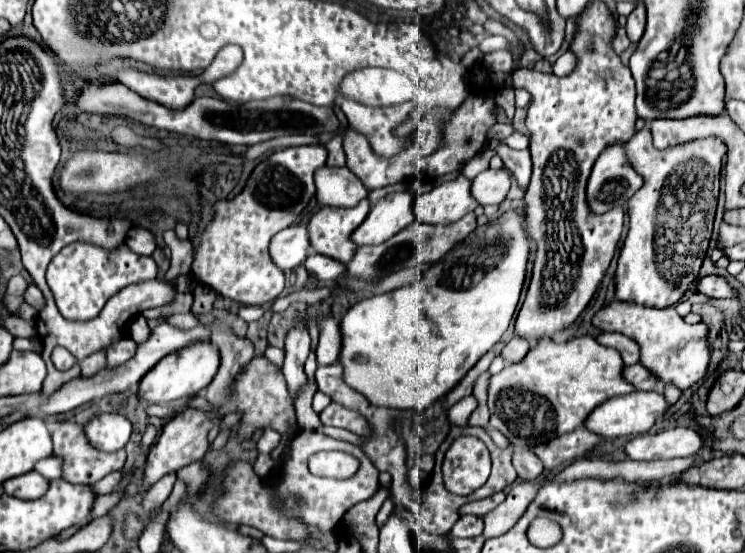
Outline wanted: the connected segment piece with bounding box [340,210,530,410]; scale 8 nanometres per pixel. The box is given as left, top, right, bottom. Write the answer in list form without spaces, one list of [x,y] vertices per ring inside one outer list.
[[[508,210],[498,220],[474,230],[464,242],[458,242],[444,258],[422,272],[418,282],[356,302],[340,322],[340,364],[344,366],[346,384],[376,402],[376,406],[386,408],[424,410],[442,398],[506,332],[524,288],[528,254],[530,238],[524,216]]]

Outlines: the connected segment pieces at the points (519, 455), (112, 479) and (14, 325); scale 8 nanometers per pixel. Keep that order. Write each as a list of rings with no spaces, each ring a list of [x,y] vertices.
[[[518,450],[518,452],[514,452],[512,464],[514,464],[520,480],[536,480],[544,472],[540,458],[532,450],[522,450],[522,452]]]
[[[112,472],[112,474],[104,476],[100,482],[92,484],[92,490],[94,490],[96,496],[110,494],[110,492],[114,492],[114,488],[120,484],[120,480],[122,480],[122,472]]]
[[[4,316],[2,322],[4,322],[6,330],[10,330],[14,336],[26,336],[26,338],[36,336],[34,322],[26,322],[26,320],[20,320],[16,316]]]

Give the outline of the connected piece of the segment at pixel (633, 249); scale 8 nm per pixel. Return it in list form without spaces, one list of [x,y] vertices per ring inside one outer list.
[[[646,126],[624,144],[624,152],[644,178],[644,188],[628,200],[630,230],[618,258],[616,300],[670,308],[696,284],[706,258],[726,146],[720,138],[706,138],[658,150]]]

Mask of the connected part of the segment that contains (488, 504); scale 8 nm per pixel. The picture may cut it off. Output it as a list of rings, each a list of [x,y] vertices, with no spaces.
[[[501,491],[493,494],[492,496],[485,498],[483,500],[470,502],[465,504],[460,509],[460,515],[473,514],[477,516],[484,516],[489,511],[493,510],[500,503],[502,503],[506,498],[506,494]]]

